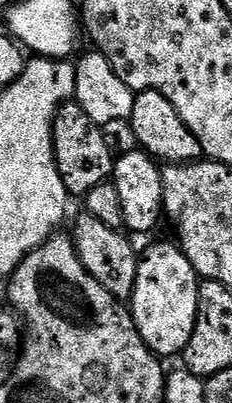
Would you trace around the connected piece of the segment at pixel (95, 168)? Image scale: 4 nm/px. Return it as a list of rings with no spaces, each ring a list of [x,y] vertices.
[[[76,101],[65,102],[61,106],[52,125],[52,147],[56,153],[56,167],[62,175],[62,184],[66,184],[69,195],[83,196],[90,192],[90,188],[98,188],[98,184],[109,181],[112,177],[114,153],[104,139],[105,131]]]

